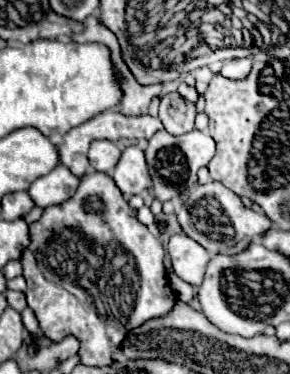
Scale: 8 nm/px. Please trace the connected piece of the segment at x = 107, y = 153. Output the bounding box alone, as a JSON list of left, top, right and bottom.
[89,141,121,173]

